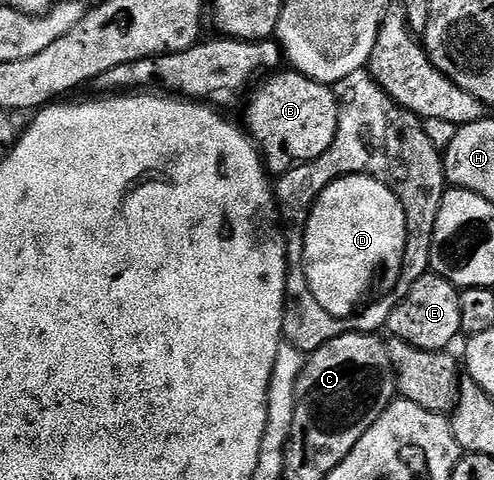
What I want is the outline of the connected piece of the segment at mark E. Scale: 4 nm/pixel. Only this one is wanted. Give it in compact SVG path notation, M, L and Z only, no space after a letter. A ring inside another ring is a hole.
M426 273L411 285L407 297L398 299L395 309L389 318L387 328L388 334L393 334L394 340L402 343L408 343L410 347L421 353L441 353L453 343L453 338L461 335L461 326L459 325L459 291L453 284L447 282L442 275Z

